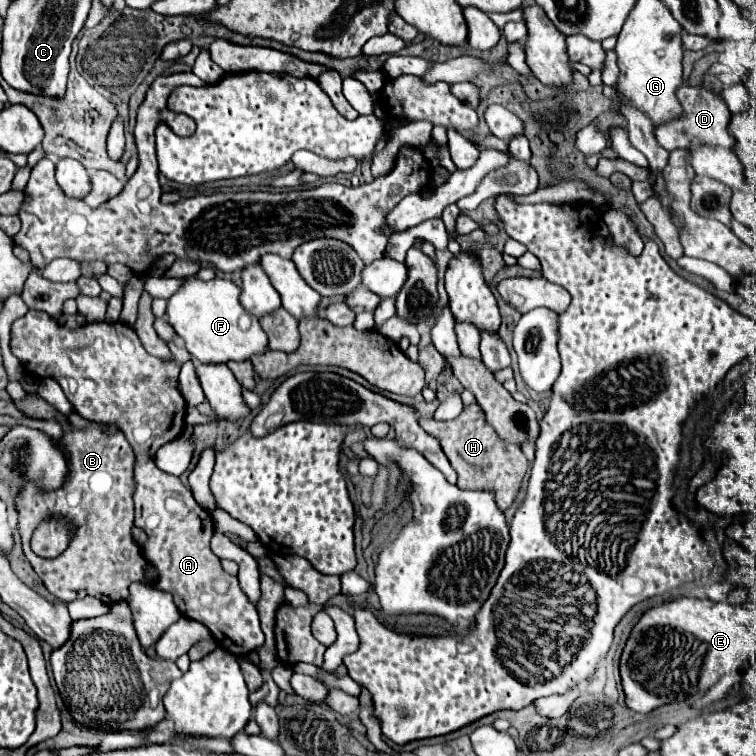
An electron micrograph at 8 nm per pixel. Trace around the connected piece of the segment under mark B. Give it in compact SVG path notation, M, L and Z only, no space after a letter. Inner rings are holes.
M90 424L86 428L72 426L70 432L66 432L60 440L56 440L56 446L62 448L62 452L68 460L68 474L66 474L62 488L44 492L44 490L36 488L34 484L24 484L24 488L20 488L20 492L18 492L16 512L18 512L18 532L22 538L22 552L28 558L28 562L32 564L34 572L44 582L44 586L48 588L48 592L52 592L62 602L70 602L78 596L94 596L94 598L100 598L108 606L114 602L126 600L128 586L132 582L144 582L144 584L148 582L146 580L146 560L142 556L142 548L136 544L136 540L132 536L132 526L134 526L134 502L132 502L134 452L122 432L110 434L106 430L106 426L102 426L102 424ZM66 490L70 490L70 500L72 500L72 496L76 496L74 506L72 506L72 502L68 502ZM50 514L68 514L70 520L78 522L78 530L76 530L76 536L74 536L70 548L64 554L60 554L54 560L44 560L30 550L28 542L30 542L34 526L38 526L38 522Z

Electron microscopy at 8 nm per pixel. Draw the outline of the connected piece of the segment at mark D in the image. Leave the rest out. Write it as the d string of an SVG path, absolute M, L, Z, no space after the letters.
M682 84L678 88L678 100L684 108L682 130L662 130L662 126L656 128L656 140L662 148L672 152L676 148L692 148L692 146L702 146L702 144L722 146L728 150L734 146L734 138L728 132L730 110L718 94L714 94L710 88L696 88L690 84Z

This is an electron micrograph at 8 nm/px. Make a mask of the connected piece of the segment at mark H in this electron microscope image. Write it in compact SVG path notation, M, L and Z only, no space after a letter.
M478 402L464 406L462 414L454 420L438 422L434 418L420 418L418 422L428 434L432 434L440 442L444 454L448 456L450 464L458 472L460 488L466 488L466 490L492 488L500 510L506 510L512 506L512 502L520 490L520 482L528 470L528 460L522 454L518 444L500 440L496 430L486 422L484 410L480 408Z

